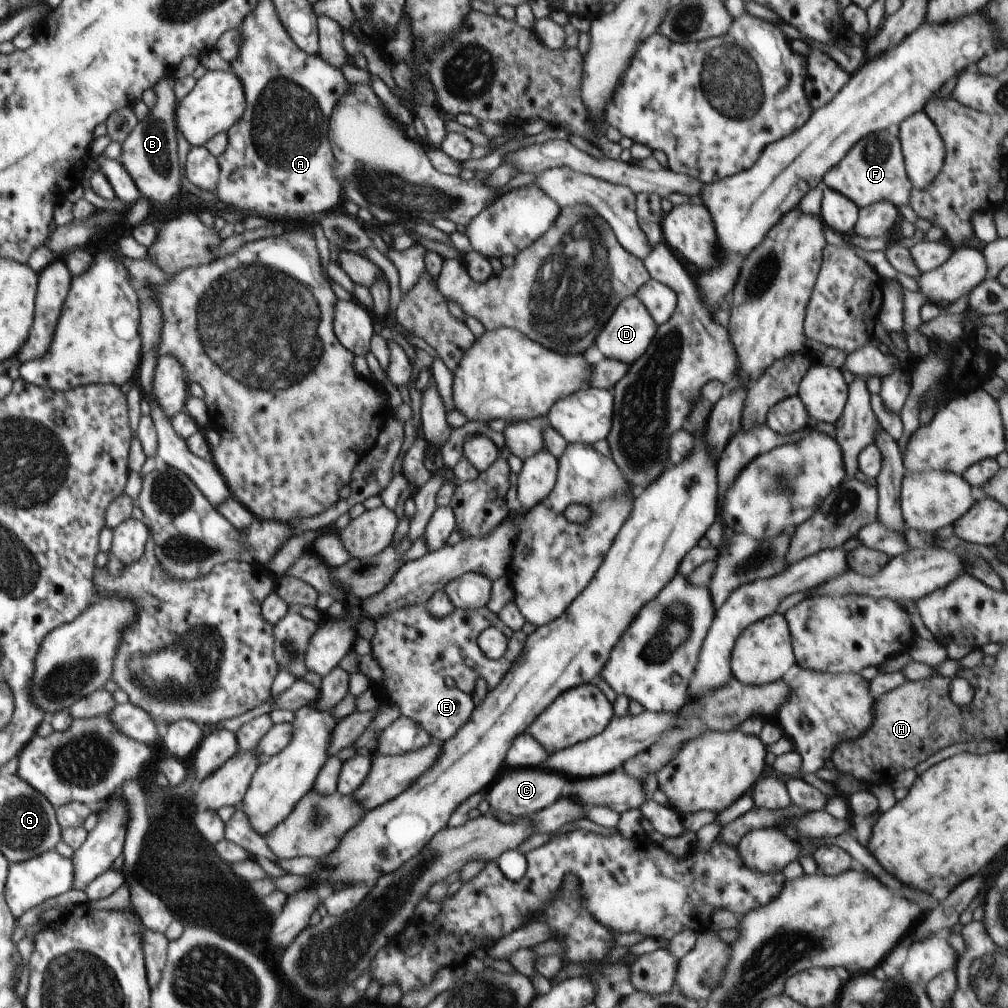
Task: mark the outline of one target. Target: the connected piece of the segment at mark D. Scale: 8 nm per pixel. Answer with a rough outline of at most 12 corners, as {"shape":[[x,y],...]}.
{"shape":[[628,296],[595,340],[606,358],[632,365],[656,336],[636,296]]}

